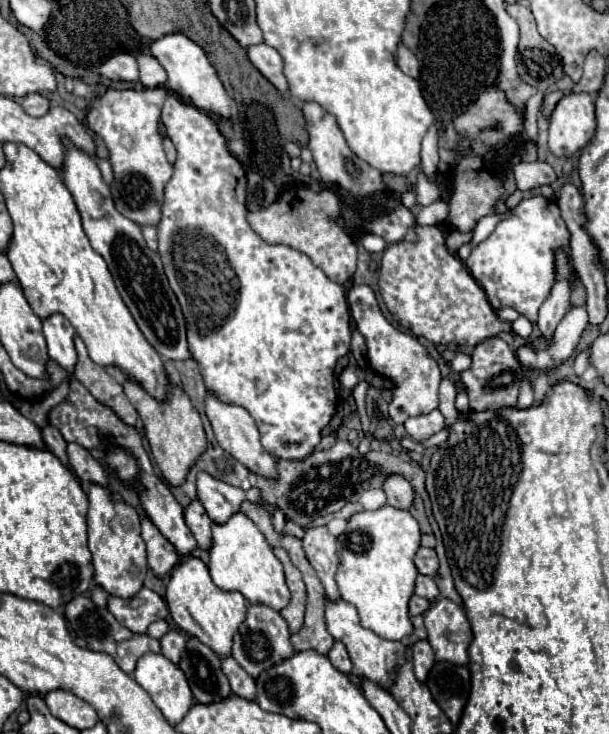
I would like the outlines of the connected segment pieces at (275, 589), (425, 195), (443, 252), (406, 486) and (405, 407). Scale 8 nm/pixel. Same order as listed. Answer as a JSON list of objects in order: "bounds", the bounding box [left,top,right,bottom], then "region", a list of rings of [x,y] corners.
[{"bounds":[208,513,290,611],"region":[[[244,513],[232,515],[226,523],[212,523],[212,547],[208,567],[214,583],[220,589],[240,591],[252,603],[264,603],[280,611],[290,601],[290,591],[284,581],[282,563],[264,539],[264,533]]]},{"bounds":[414,171,440,205],"region":[[[424,171],[418,173],[416,185],[414,185],[414,193],[416,193],[418,205],[430,205],[430,203],[440,199],[440,189],[424,175]]]},{"bounds":[380,225,508,345],"region":[[[416,225],[418,241],[398,241],[384,249],[380,261],[380,295],[392,317],[410,329],[416,337],[426,337],[432,343],[478,345],[484,339],[496,337],[508,325],[498,319],[486,293],[474,281],[464,263],[450,255],[444,247],[444,235],[438,225]]]},{"bounds":[382,475,414,509],"region":[[[388,475],[388,479],[384,479],[382,483],[382,489],[392,507],[408,509],[412,505],[414,491],[412,491],[412,485],[402,475]]]},{"bounds":[348,285,440,423],"region":[[[354,285],[348,291],[348,303],[352,317],[356,321],[358,331],[362,333],[368,349],[368,365],[386,377],[392,387],[392,403],[390,403],[390,417],[396,423],[404,423],[408,417],[430,413],[438,407],[438,383],[440,383],[440,369],[438,363],[430,357],[428,349],[412,335],[398,331],[396,327],[386,321],[378,307],[376,293],[368,285]]]}]

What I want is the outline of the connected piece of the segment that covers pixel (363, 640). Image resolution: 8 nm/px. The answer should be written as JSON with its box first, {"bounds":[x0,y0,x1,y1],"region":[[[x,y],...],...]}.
{"bounds":[326,599,404,689],"region":[[[326,599],[326,629],[328,633],[342,641],[350,653],[350,659],[354,663],[354,667],[358,669],[358,675],[360,677],[366,677],[366,679],[372,679],[376,681],[380,687],[388,689],[390,683],[392,683],[392,675],[396,673],[398,665],[404,663],[404,643],[400,641],[388,641],[388,639],[382,639],[380,635],[376,635],[374,631],[366,629],[360,625],[360,617],[356,613],[356,607],[352,607],[350,603],[344,603],[344,599]]]}

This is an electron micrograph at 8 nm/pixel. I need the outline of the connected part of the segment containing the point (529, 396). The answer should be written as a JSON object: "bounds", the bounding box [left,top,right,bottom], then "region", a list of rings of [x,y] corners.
{"bounds":[518,379,534,407],"region":[[[524,379],[520,383],[520,397],[518,397],[518,407],[530,407],[534,403],[534,391],[532,391],[532,383],[530,379]]]}

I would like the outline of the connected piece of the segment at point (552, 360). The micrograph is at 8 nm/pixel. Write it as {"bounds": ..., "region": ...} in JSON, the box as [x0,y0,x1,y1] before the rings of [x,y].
{"bounds":[514,307,588,373],"region":[[[572,307],[566,313],[566,317],[558,323],[552,339],[544,339],[544,335],[538,335],[528,345],[522,345],[514,351],[516,359],[520,361],[522,367],[530,371],[550,373],[574,355],[586,325],[588,325],[586,307]]]}

